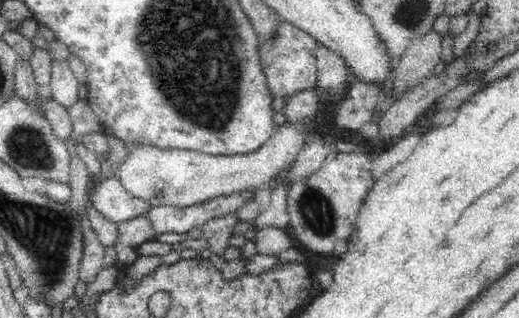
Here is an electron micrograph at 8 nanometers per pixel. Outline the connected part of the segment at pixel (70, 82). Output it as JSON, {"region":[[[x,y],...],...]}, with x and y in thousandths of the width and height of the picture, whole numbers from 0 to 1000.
{"region":[[[102,182],[98,189],[96,264],[91,280],[98,314],[131,346],[154,314],[152,274],[154,264],[133,214],[129,186]]]}

